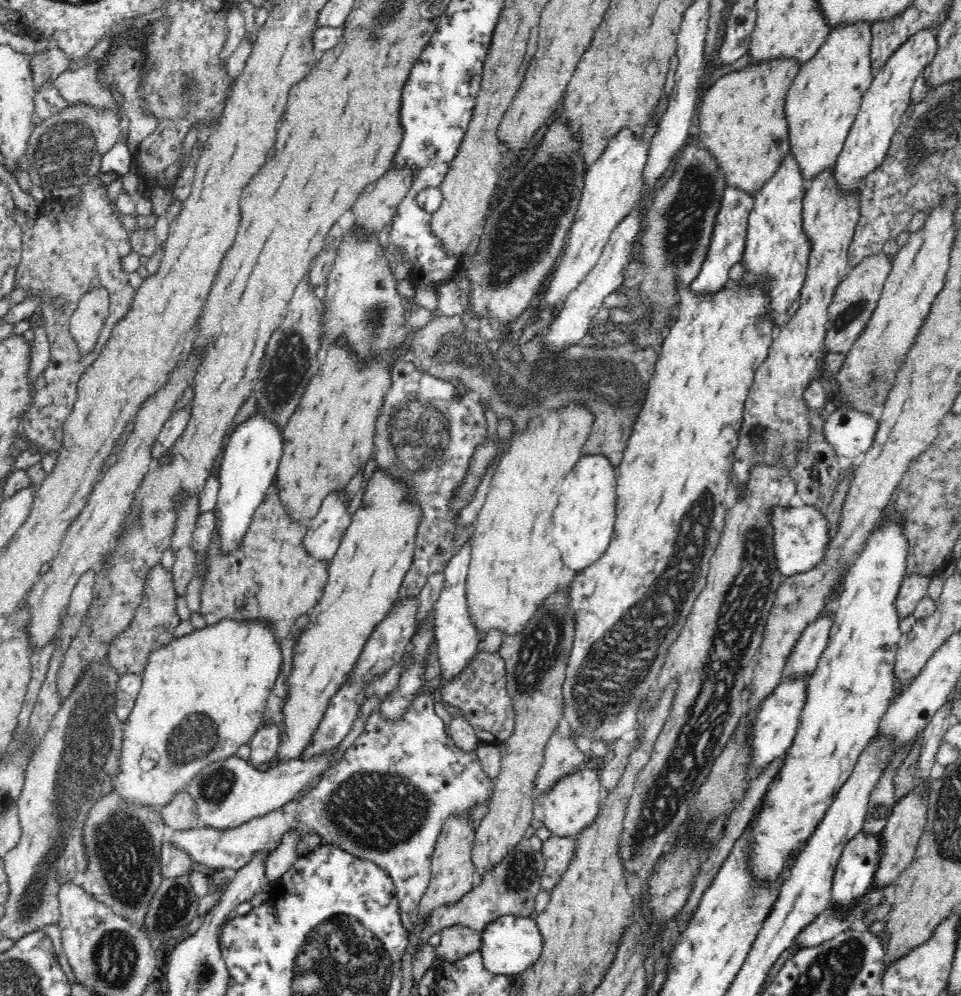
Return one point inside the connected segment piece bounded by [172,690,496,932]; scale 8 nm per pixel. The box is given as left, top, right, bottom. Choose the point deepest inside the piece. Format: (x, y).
(386, 800)

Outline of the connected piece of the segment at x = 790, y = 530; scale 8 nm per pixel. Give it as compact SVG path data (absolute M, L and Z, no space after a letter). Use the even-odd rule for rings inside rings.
M813 505L776 510L774 514L775 557L783 575L788 576L808 570L820 562L826 550L826 544L830 542L830 522L826 518L825 511Z

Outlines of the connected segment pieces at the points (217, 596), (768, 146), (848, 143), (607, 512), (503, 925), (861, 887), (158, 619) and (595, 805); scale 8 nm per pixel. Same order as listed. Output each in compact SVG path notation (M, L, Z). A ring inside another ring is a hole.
M272 488L263 505L256 509L254 521L238 551L230 557L220 556L213 534L207 555L200 553L199 562L210 561L210 568L201 588L199 612L208 625L226 620L262 624L272 632L274 642L280 646L280 642L291 636L296 620L318 602L326 582L328 564L304 553L300 540L306 526L280 518L282 507L274 492L276 490Z
M782 60L772 61L762 68L753 68L749 64L744 69L722 75L716 84L709 86L704 92L698 114L700 142L708 152L712 152L720 172L724 174L726 184L733 189L742 190L752 196L774 176L784 160L791 155L784 102L799 69L792 61Z
M924 31L900 48L888 59L882 70L874 70L870 88L863 94L856 120L848 131L837 162L832 168L833 188L840 200L858 196L870 176L887 160L893 134L899 130L901 118L910 104L910 92L920 72L935 57L936 37Z
M602 455L582 456L560 484L553 535L562 552L564 566L576 573L602 558L609 547L617 519L617 473Z
M505 915L482 931L481 953L487 969L494 974L517 975L531 969L539 961L544 939L535 920Z
M883 828L878 832L860 830L854 835L842 852L833 878L833 898L836 905L852 903L858 898L858 894L864 894L874 884L876 872L884 860L884 852L886 852L886 843L884 843Z
M161 564L152 569L143 598L136 618L110 645L108 665L112 672L120 677L125 674L140 675L148 655L153 650L169 644L174 639L174 629L182 622L182 618L176 613L178 594L172 582L172 575Z
M590 768L574 770L539 798L545 812L545 827L551 830L552 835L560 837L574 837L585 831L600 816L602 801L600 777L595 769Z

